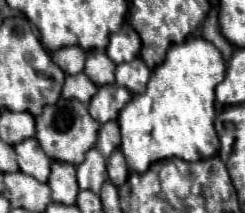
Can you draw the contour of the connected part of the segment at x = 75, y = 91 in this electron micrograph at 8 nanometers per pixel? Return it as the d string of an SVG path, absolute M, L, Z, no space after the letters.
M80 72L78 76L66 76L62 96L76 98L76 100L82 100L82 104L88 104L90 96L94 96L96 90L98 88L90 82L90 78L84 72Z

